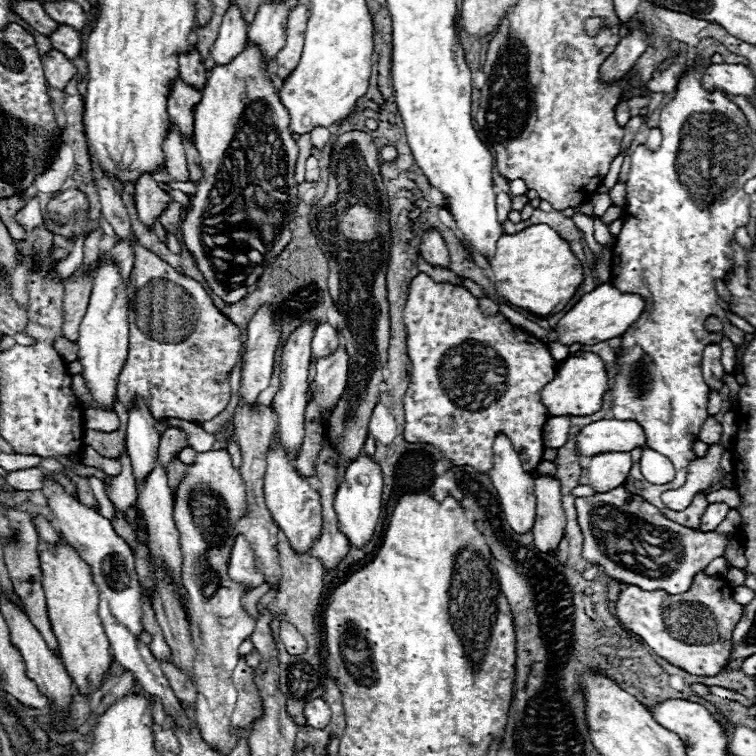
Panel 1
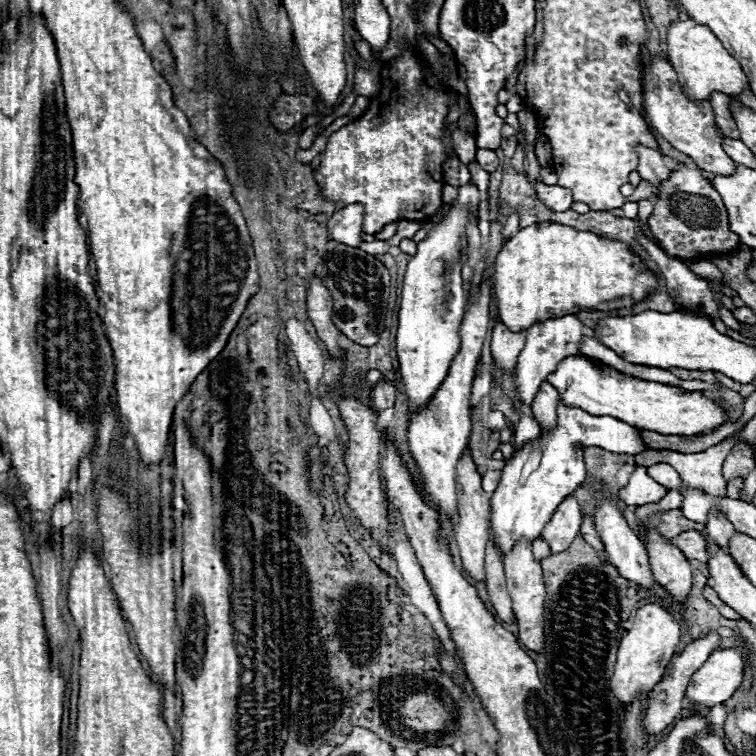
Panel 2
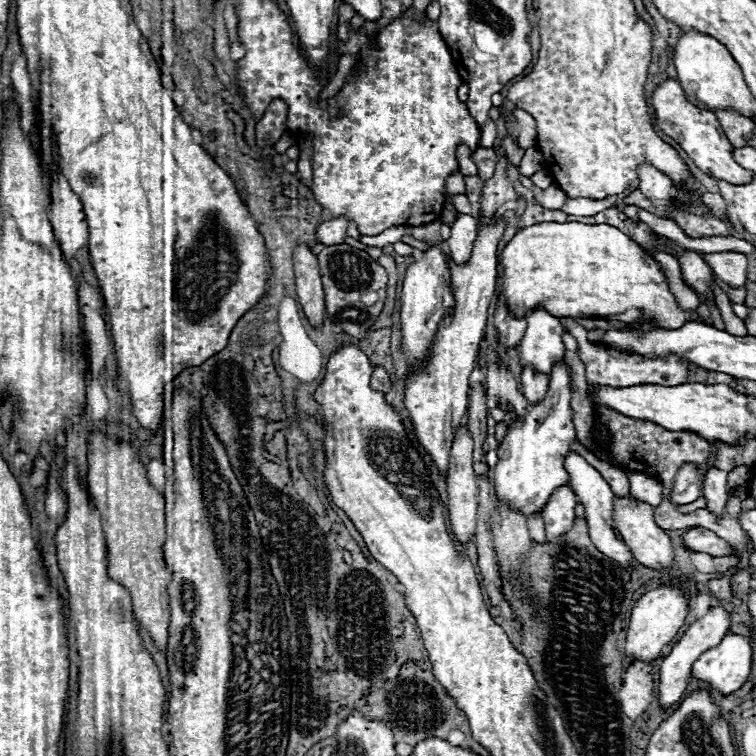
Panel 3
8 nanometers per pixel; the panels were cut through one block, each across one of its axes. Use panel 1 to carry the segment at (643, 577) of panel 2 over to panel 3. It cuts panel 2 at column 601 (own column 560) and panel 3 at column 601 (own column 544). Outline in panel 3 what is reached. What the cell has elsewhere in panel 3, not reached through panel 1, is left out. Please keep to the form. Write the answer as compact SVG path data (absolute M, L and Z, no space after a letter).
M570 452L570 454L566 456L564 468L570 472L570 488L572 488L574 494L578 496L580 504L584 504L584 508L586 508L586 522L588 522L588 528L590 528L590 538L592 538L592 542L596 544L596 548L598 548L604 556L608 556L608 558L612 558L614 562L618 562L622 568L636 568L638 562L636 562L636 558L632 556L630 548L622 542L620 532L618 532L618 528L616 528L616 520L614 520L614 512L616 512L614 502L616 502L616 496L614 496L614 492L610 490L608 482L600 476L600 472L598 472L594 466L590 466L590 464L588 464L580 454L576 454L576 452Z

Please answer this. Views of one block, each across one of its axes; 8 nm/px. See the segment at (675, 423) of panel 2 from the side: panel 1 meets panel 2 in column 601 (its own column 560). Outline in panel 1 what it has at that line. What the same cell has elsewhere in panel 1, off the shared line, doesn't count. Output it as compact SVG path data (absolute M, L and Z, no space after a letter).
M576 352L562 360L556 370L556 378L548 382L542 392L542 404L548 408L550 416L590 416L600 410L602 396L608 390L608 372L600 356L594 352Z

